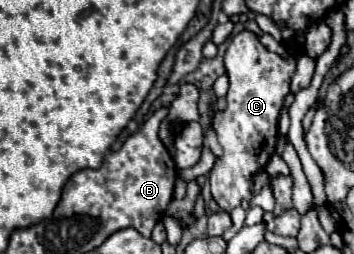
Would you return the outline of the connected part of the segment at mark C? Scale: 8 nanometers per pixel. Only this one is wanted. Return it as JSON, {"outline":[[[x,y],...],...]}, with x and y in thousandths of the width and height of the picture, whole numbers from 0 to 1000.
{"outline":[[[684,118],[655,150],[633,213],[633,252],[650,307],[638,378],[644,417],[633,441],[610,441],[605,465],[605,504],[633,606],[610,622],[593,669],[593,740],[610,803],[650,843],[689,780],[706,787],[718,772],[712,693],[746,669],[763,614],[780,598],[791,535],[785,457],[797,433],[797,394],[819,362],[819,315],[836,283],[836,228],[791,228],[780,205],[751,197],[718,126]]]}

